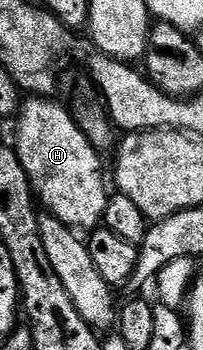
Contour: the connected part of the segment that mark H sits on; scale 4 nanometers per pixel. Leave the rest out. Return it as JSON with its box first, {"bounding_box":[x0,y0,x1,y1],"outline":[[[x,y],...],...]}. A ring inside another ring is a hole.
{"bounding_box":[17,96,105,231],"outline":[[[26,96],[17,110],[17,142],[19,163],[27,173],[29,186],[40,208],[74,230],[92,231],[105,216],[105,177],[101,174],[102,154],[83,135],[72,112],[57,99]]]}

